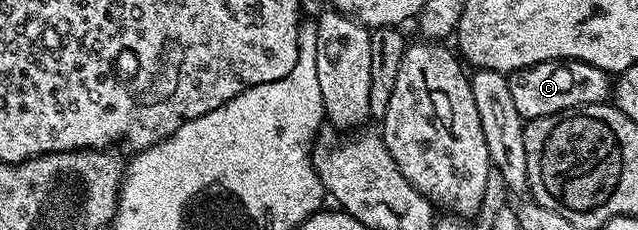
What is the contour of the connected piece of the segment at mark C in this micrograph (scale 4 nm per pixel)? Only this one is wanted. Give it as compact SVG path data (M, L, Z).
M558 60L540 62L508 75L511 97L519 116L526 120L542 118L548 114L561 114L576 106L589 106L592 102L605 102L611 94L611 78L605 71L586 62Z

